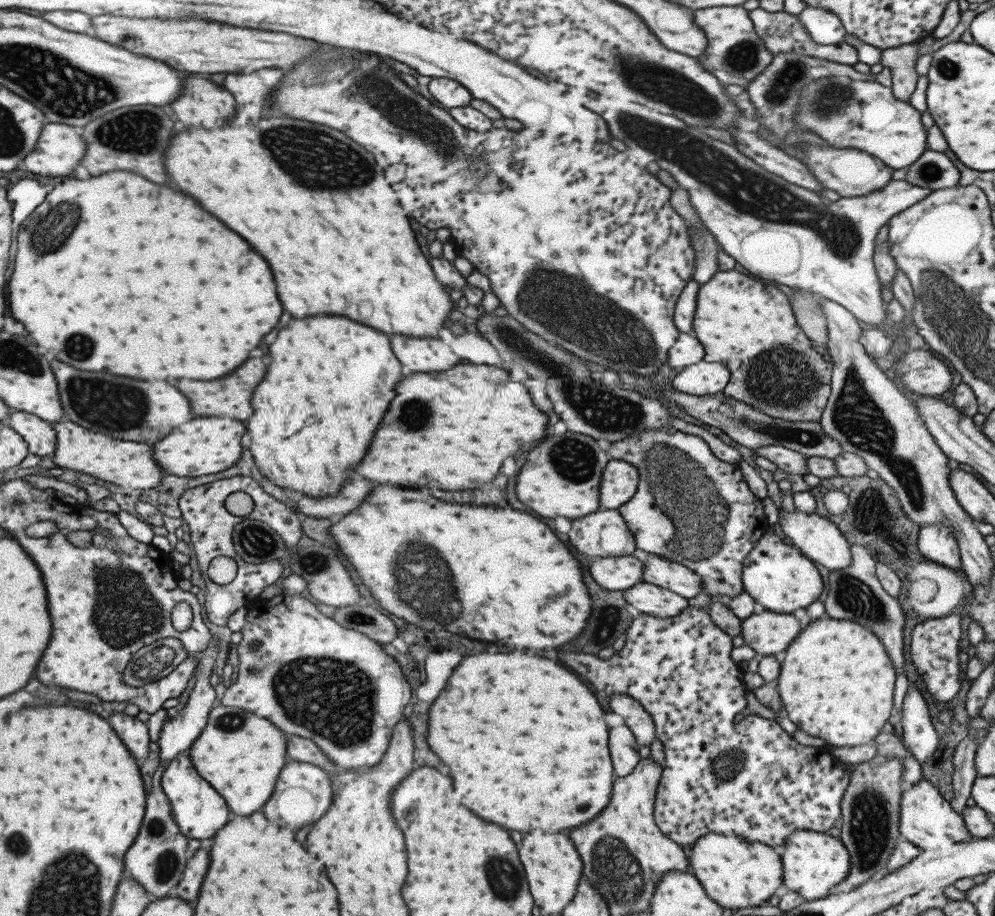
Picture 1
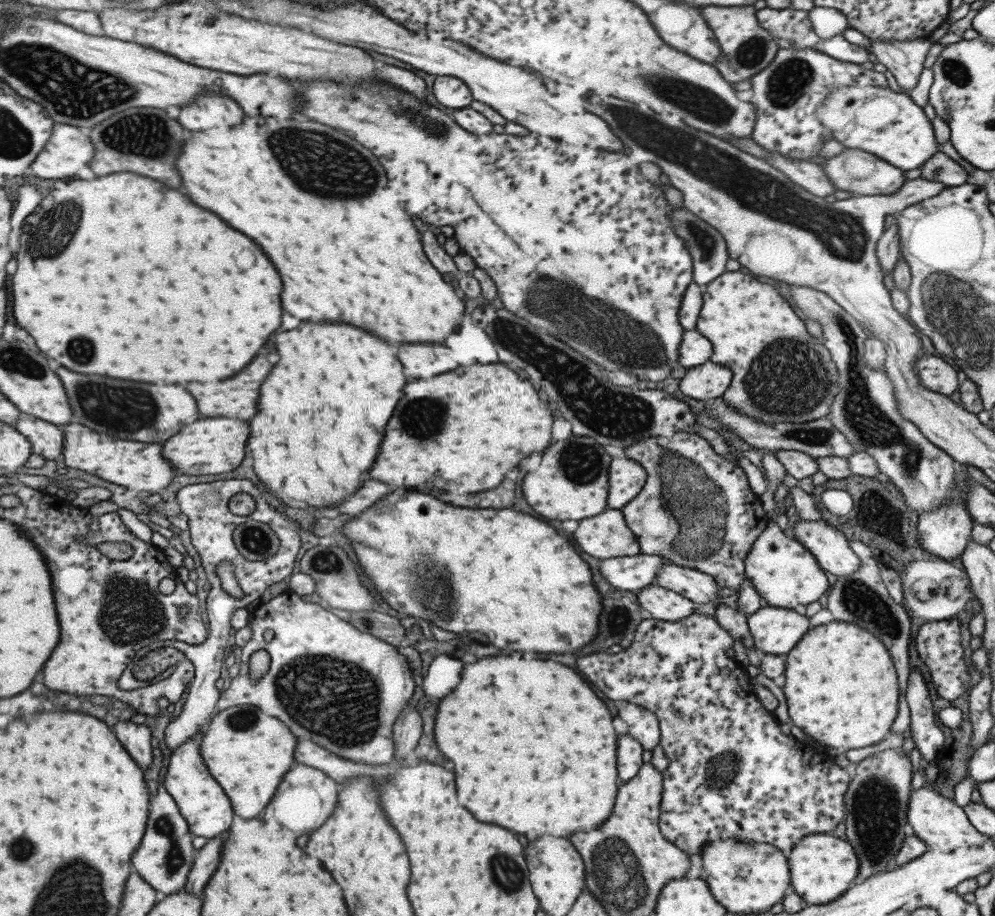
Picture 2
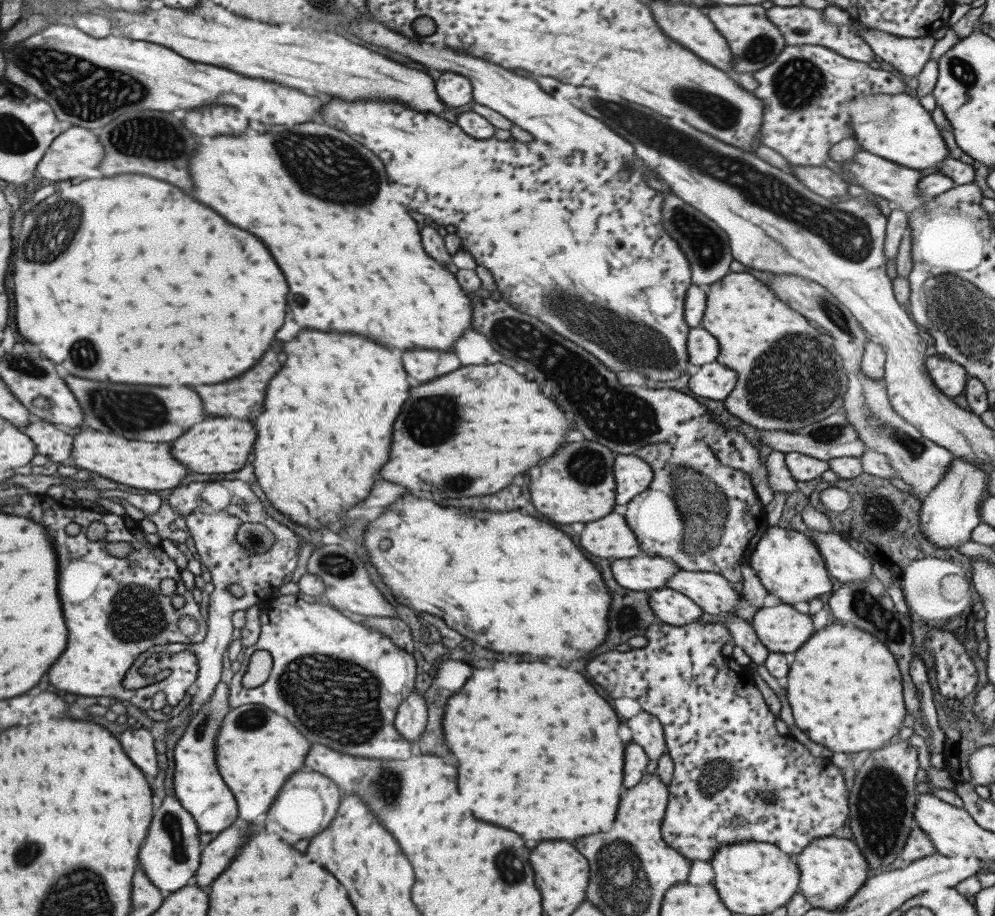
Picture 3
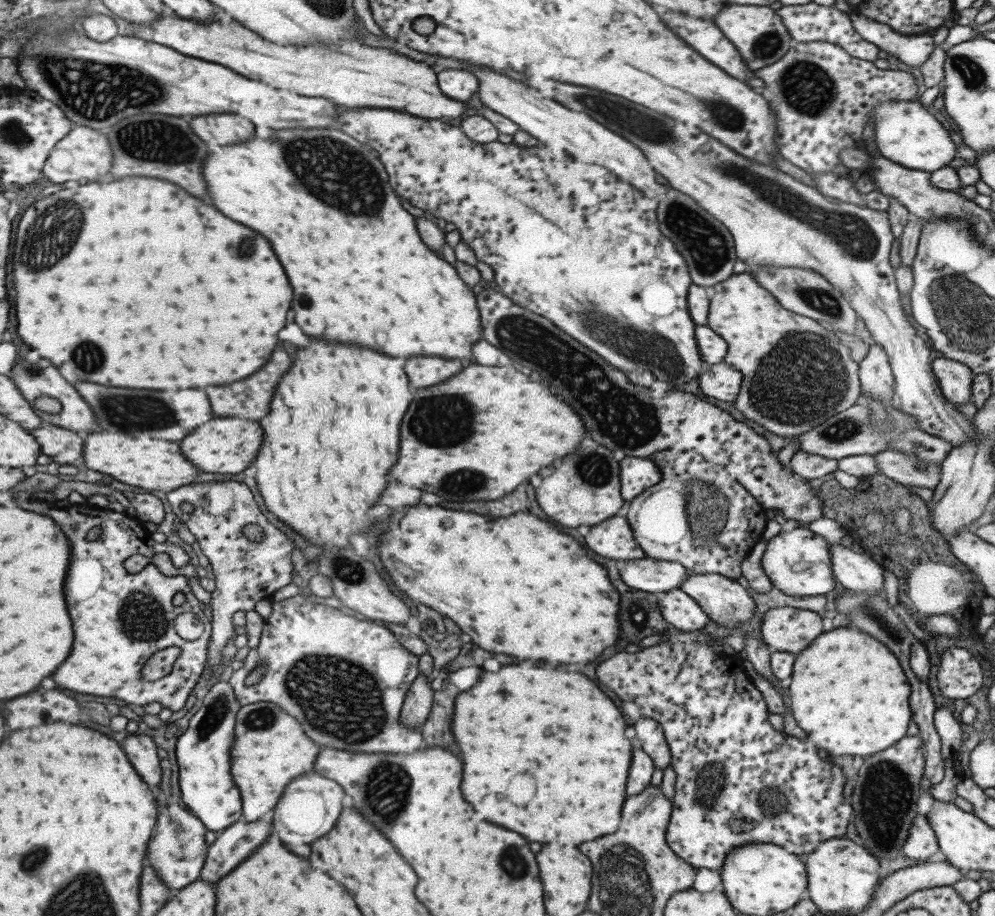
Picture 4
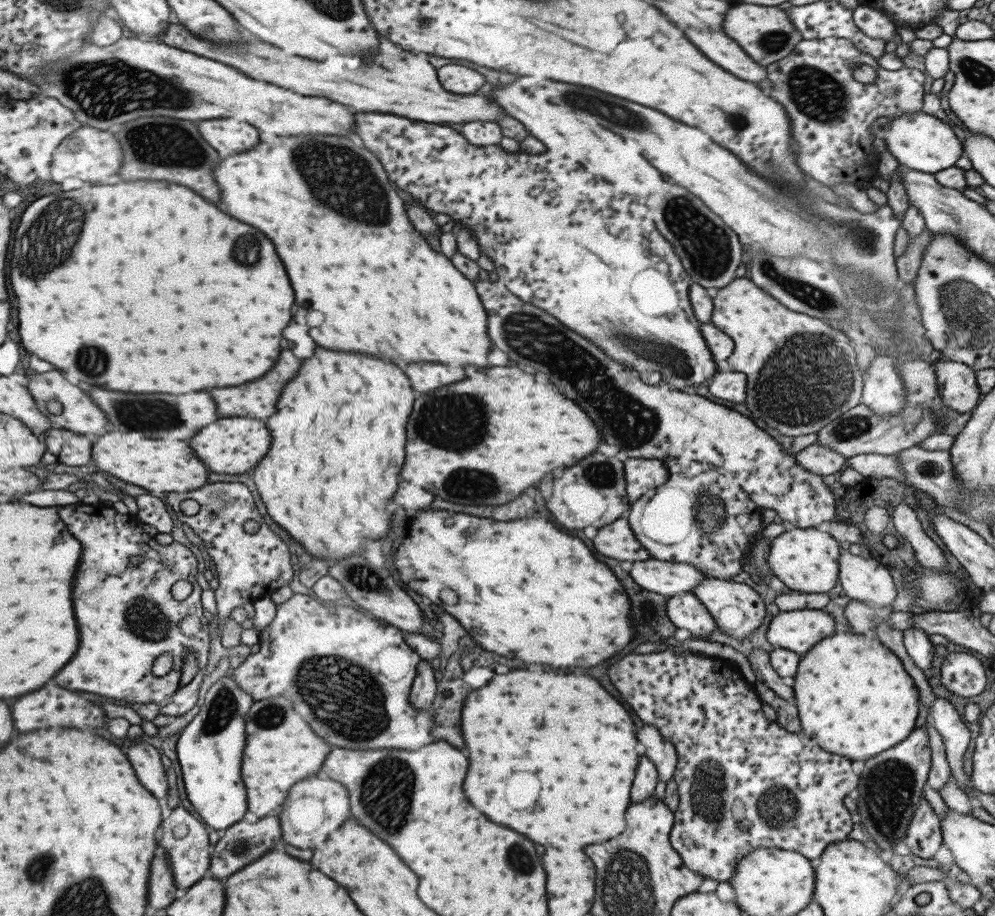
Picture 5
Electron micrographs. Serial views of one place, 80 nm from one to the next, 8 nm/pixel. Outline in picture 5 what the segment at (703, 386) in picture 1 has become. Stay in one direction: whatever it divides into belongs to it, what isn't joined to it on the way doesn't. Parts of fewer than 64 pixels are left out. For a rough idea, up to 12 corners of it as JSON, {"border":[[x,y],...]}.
{"border":[[717,369],[706,392],[739,404],[745,379],[739,372]]}

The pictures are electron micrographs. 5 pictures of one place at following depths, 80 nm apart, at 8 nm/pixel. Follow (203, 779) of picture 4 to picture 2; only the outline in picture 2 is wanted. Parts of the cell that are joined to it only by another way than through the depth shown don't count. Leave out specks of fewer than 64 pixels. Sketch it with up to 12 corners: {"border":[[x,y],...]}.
{"border":[[209,721],[169,758],[163,787],[188,832],[207,840],[234,812],[207,772]]}

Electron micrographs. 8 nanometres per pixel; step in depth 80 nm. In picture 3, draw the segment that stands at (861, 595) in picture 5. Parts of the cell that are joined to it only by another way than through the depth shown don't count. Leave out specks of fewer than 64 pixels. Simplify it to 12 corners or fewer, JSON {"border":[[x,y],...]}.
{"border":[[804,531],[830,577],[864,581],[871,558],[853,550],[838,533]]}

